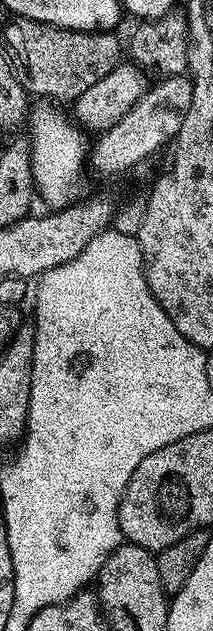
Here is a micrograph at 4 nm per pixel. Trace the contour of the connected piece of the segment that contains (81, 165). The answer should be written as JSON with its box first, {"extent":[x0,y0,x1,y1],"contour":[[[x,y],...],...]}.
{"extent":[28,102,88,209],"contour":[[[50,102],[39,104],[42,105],[28,116],[29,131],[34,131],[30,150],[30,161],[34,163],[34,186],[47,209],[67,208],[75,203],[74,191],[82,180],[82,171],[88,168],[88,136],[67,113],[66,117],[58,109],[61,107]]]}

